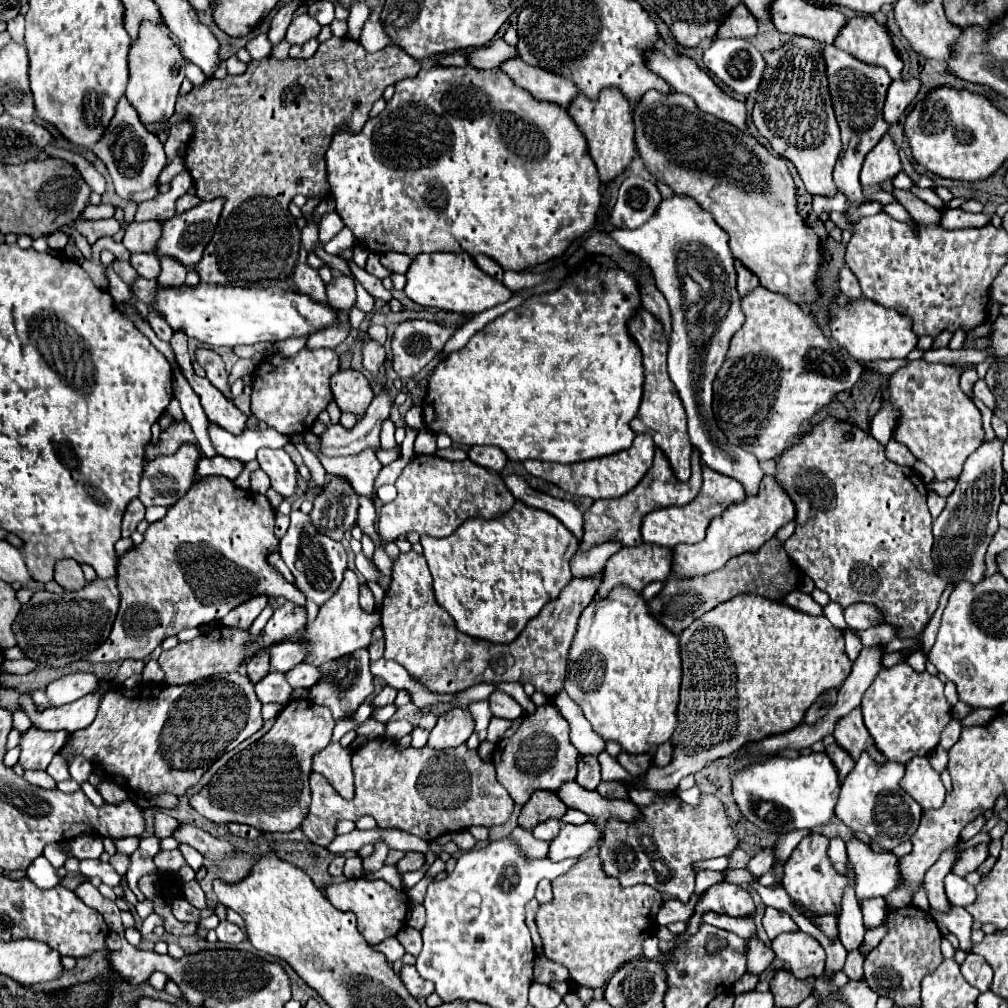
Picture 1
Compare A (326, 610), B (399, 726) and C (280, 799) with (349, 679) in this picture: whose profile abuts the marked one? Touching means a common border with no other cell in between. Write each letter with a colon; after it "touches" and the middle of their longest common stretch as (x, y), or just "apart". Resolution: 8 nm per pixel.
A: touches (343, 655)
B: apart
C: touches (323, 706)

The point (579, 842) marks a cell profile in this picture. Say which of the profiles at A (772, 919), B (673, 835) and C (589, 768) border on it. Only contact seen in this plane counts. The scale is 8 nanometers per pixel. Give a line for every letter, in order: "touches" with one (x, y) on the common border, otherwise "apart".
A: apart
B: touches (600, 832)
C: apart

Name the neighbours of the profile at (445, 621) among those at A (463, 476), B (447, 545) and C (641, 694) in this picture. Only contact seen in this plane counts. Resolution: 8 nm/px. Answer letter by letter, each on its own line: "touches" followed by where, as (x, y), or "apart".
A: touches (392, 568)
B: touches (473, 636)
C: touches (571, 642)

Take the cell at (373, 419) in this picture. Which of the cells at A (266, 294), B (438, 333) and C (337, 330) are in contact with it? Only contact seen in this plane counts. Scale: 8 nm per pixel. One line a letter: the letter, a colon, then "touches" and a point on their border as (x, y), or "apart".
A: apart
B: apart
C: apart

